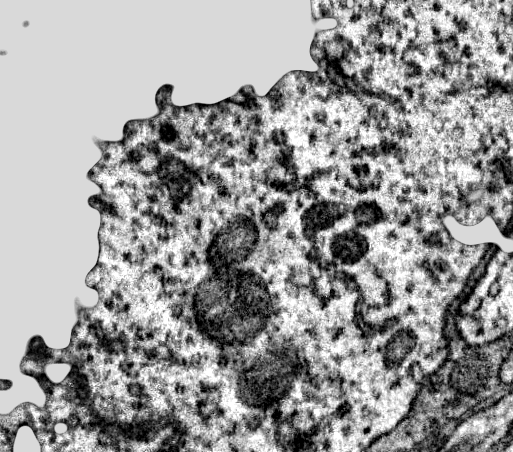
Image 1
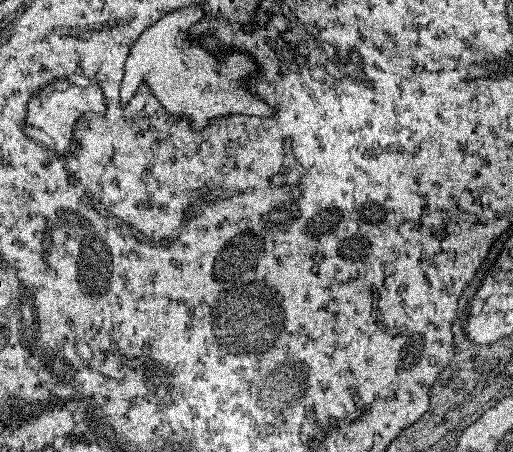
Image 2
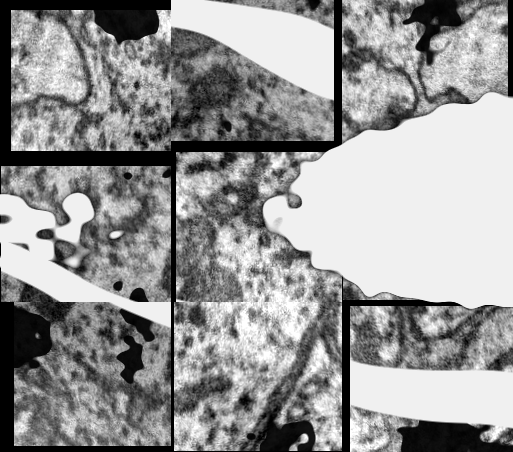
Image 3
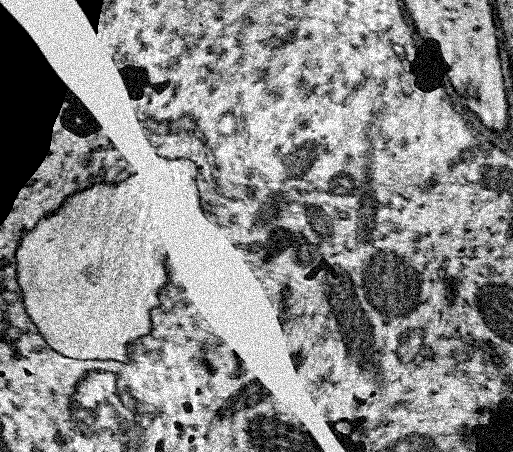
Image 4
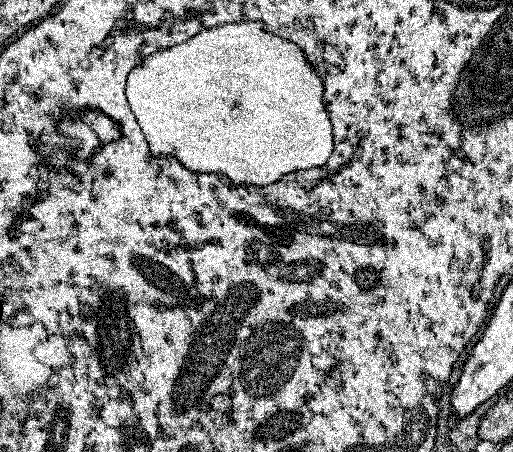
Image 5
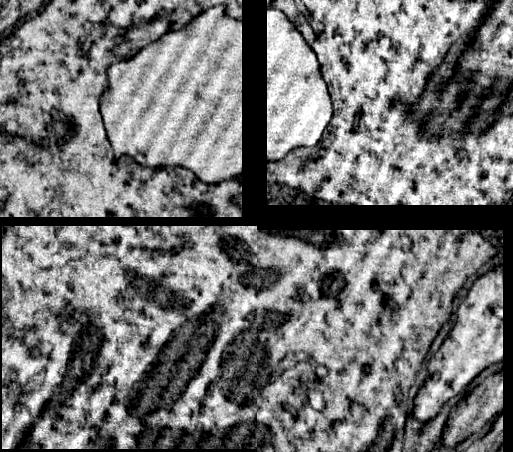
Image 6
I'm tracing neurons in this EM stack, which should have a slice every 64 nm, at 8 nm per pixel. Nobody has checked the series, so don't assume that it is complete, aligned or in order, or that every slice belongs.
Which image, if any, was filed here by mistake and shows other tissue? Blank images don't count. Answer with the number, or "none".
none

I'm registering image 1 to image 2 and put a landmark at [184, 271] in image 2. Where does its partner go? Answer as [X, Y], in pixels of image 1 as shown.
[170, 262]

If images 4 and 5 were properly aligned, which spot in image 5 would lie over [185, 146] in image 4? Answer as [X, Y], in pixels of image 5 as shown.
[339, 141]

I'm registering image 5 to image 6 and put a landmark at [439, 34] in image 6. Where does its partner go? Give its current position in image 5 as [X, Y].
[448, 51]

